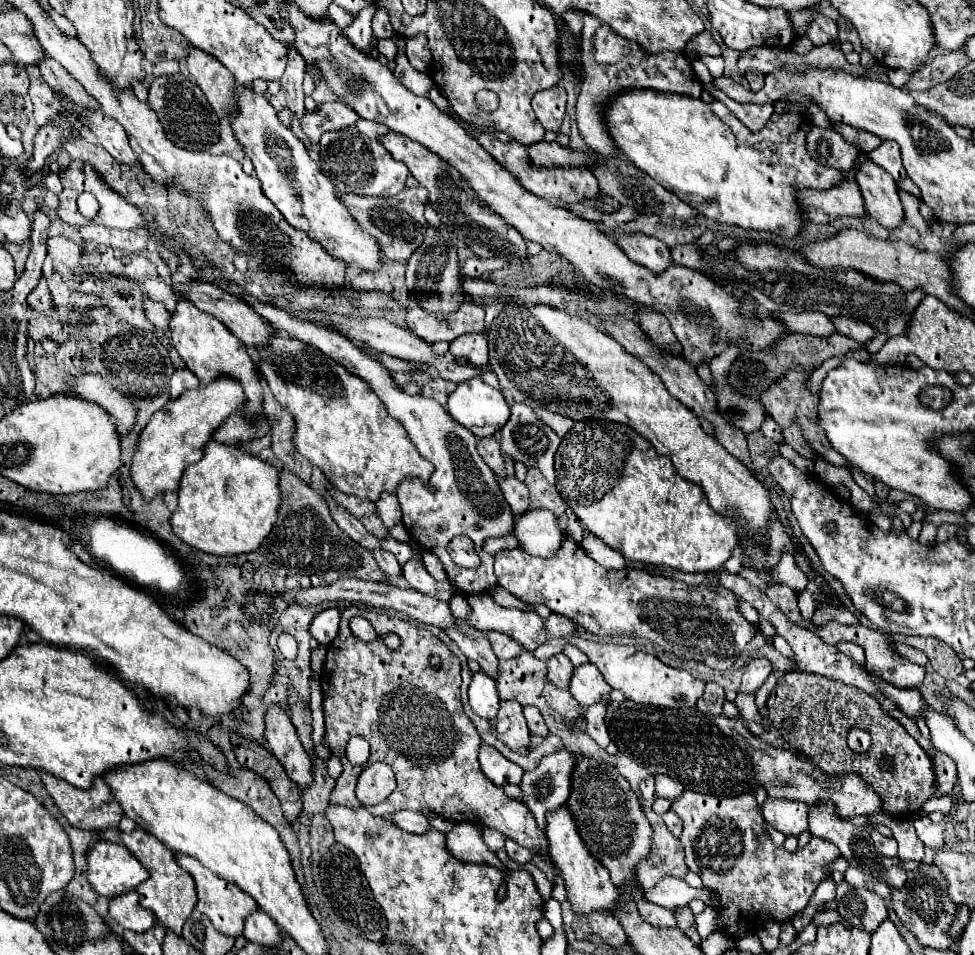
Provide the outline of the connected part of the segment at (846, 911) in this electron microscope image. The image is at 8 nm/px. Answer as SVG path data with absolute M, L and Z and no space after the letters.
M846 882L838 884L836 888L836 912L842 916L842 920L870 934L888 916L888 910L880 896L864 888L852 888Z

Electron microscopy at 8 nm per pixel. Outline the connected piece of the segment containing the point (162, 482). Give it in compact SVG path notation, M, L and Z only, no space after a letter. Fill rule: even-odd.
M220 378L198 390L186 390L176 400L170 400L162 410L152 414L146 428L140 432L136 452L130 462L130 478L144 500L176 492L182 472L198 462L204 454L204 444L212 438L212 432L244 404L244 392L238 382Z

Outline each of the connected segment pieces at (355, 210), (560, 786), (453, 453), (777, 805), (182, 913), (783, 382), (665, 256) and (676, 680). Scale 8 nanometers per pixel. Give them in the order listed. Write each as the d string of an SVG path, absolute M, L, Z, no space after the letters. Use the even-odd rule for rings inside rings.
M424 186L418 188L406 188L396 196L356 196L356 194L338 194L340 202L344 202L344 206L348 208L348 212L352 214L352 218L356 218L358 226L372 234L372 238L376 238L380 252L382 252L382 260L390 262L406 262L414 250L420 246L420 242L424 240L424 232L428 228L426 220L424 220L424 210L428 206L428 190L424 190Z
M560 750L550 756L544 756L538 768L524 772L524 778L520 782L520 802L524 802L524 806L530 808L542 832L546 832L546 814L564 806L570 794L572 768L572 752Z
M244 296L244 300L258 314L262 314L268 322L272 322L276 328L284 330L290 338L298 338L298 340L318 348L320 352L324 352L332 360L340 362L348 372L356 374L358 378L364 378L372 386L372 390L378 394L380 402L386 406L390 418L396 418L398 422L404 424L404 428L406 428L412 444L420 452L420 456L424 456L428 462L434 464L434 472L428 482L420 482L420 478L404 478L404 482L400 482L400 486L396 488L396 496L402 506L402 518L404 518L406 530L410 532L412 538L416 538L416 542L424 550L436 554L442 560L450 582L458 590L462 590L464 594L478 594L478 592L484 592L490 586L494 586L496 584L496 576L492 570L494 556L490 556L482 550L482 542L490 536L510 534L514 514L510 512L510 508L508 508L508 504L496 484L494 472L484 464L482 456L476 452L474 434L468 432L464 426L460 426L446 412L446 408L442 408L436 400L424 398L424 396L412 396L406 390L402 390L384 366L380 366L376 360L370 360L368 356L364 356L342 334L332 332L332 330L324 330L322 326L316 326L308 320L300 320L300 318L280 310L274 304L262 304L250 296ZM454 534L464 534L474 542L474 548L480 556L478 568L468 570L468 568L456 566L452 562L446 548L448 548L450 540L454 538Z
M768 798L760 810L764 820L786 836L798 836L808 830L808 806L802 802Z
M136 828L134 832L126 834L122 832L122 842L124 846L134 854L134 858L148 870L148 878L136 888L136 892L140 894L140 906L150 910L156 918L158 924L162 924L164 928L172 930L174 934L180 936L180 930L184 926L184 922L188 920L190 912L196 906L196 886L194 880L190 878L190 874L186 870L182 870L176 862L174 862L174 854L170 848L166 848L160 840L152 838L148 832L144 832L142 828Z
M790 370L784 378L778 380L778 386L772 386L772 388L768 388L766 392L762 392L762 404L768 408L768 414L772 414L772 418L774 418L782 428L788 426L792 418L798 418L806 440L810 442L810 446L816 450L818 456L822 456L824 460L828 460L828 462L832 462L832 464L836 464L836 466L848 466L846 460L844 460L836 450L832 450L832 446L828 444L824 432L822 432L822 430L816 426L816 422L814 422L814 418L816 418L818 394L806 392L804 382L808 380L808 376L810 376L810 374L806 374L804 370Z
M632 234L620 238L618 246L632 262L652 270L654 274L664 274L668 266L672 266L668 246L656 238L648 238L644 234Z
M572 636L568 644L578 646L590 658L590 662L598 666L604 680L614 690L622 690L628 700L650 704L656 708L682 708L682 706L692 708L692 706L696 706L696 700L704 692L702 680L692 678L686 670L668 668L664 662L660 662L656 656L652 656L648 652L640 652L640 650L636 652L636 648L618 646L618 644L598 644L592 640L578 638L578 636ZM608 646L618 646L618 650L610 652Z

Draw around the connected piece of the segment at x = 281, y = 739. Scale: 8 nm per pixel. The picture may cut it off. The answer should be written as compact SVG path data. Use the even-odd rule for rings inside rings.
M278 706L266 712L266 740L270 744L268 750L278 758L292 782L298 782L300 790L310 788L314 782L312 760L300 744L290 718Z

